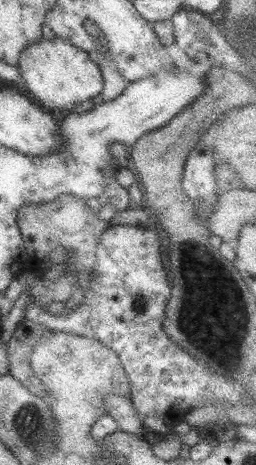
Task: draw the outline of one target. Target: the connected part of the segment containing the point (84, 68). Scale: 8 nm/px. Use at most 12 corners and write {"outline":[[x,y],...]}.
{"outline":[[58,36],[16,66],[50,109],[72,110],[103,88],[90,54]]}

